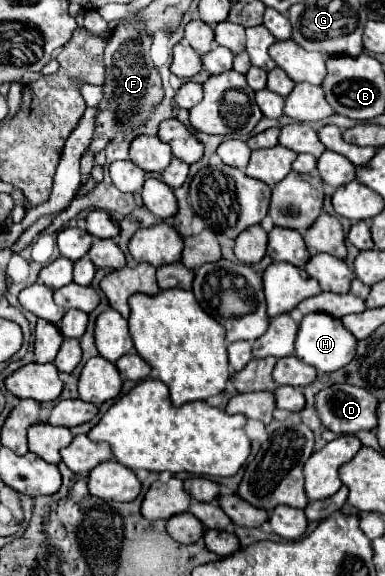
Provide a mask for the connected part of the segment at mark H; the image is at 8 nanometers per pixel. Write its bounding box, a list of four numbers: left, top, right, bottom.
[295,313,357,371]

